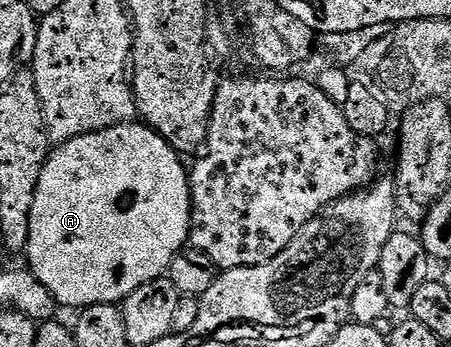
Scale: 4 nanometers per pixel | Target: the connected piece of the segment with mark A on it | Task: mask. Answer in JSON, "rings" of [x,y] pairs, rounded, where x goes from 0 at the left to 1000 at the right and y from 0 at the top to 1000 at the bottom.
{"rings":[[[319,352],[257,357],[217,380],[184,386],[175,398],[157,398],[149,409],[124,418],[111,435],[100,458],[95,490],[86,501],[86,536],[78,536],[78,582],[69,582],[69,674],[60,718],[60,741],[64,738],[60,772],[78,801],[86,801],[86,813],[95,813],[95,824],[104,824],[104,836],[113,836],[113,847],[126,862],[137,890],[177,893],[222,876],[266,879],[290,847],[299,847],[308,824],[326,824],[326,813],[355,807],[373,787],[381,749],[419,703],[428,573],[419,533],[421,487],[415,473],[410,484],[408,470],[412,473],[412,464],[401,441],[388,435],[341,369],[333,369]]]}

